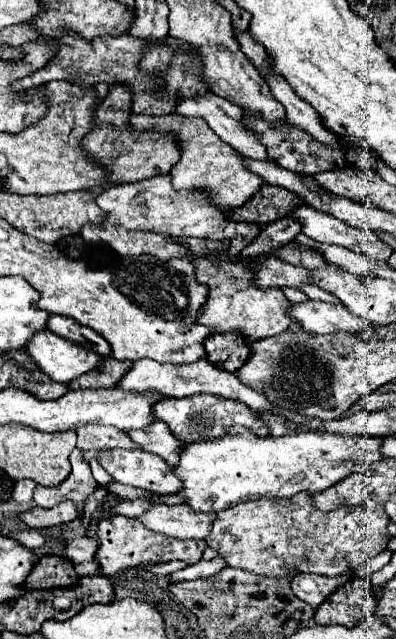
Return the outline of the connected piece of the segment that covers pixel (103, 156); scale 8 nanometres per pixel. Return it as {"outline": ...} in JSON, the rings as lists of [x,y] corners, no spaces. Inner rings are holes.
{"outline":[[[112,85],[107,97],[96,109],[96,125],[92,133],[88,133],[82,139],[84,151],[94,157],[102,167],[108,167],[110,173],[110,183],[132,183],[132,181],[142,181],[150,179],[156,175],[170,173],[170,169],[178,163],[180,159],[180,147],[176,143],[176,137],[158,131],[134,131],[134,127],[129,123],[130,113],[132,113],[132,93],[126,85]],[[110,110],[110,113],[104,113]],[[106,119],[110,119],[106,123]]]}

